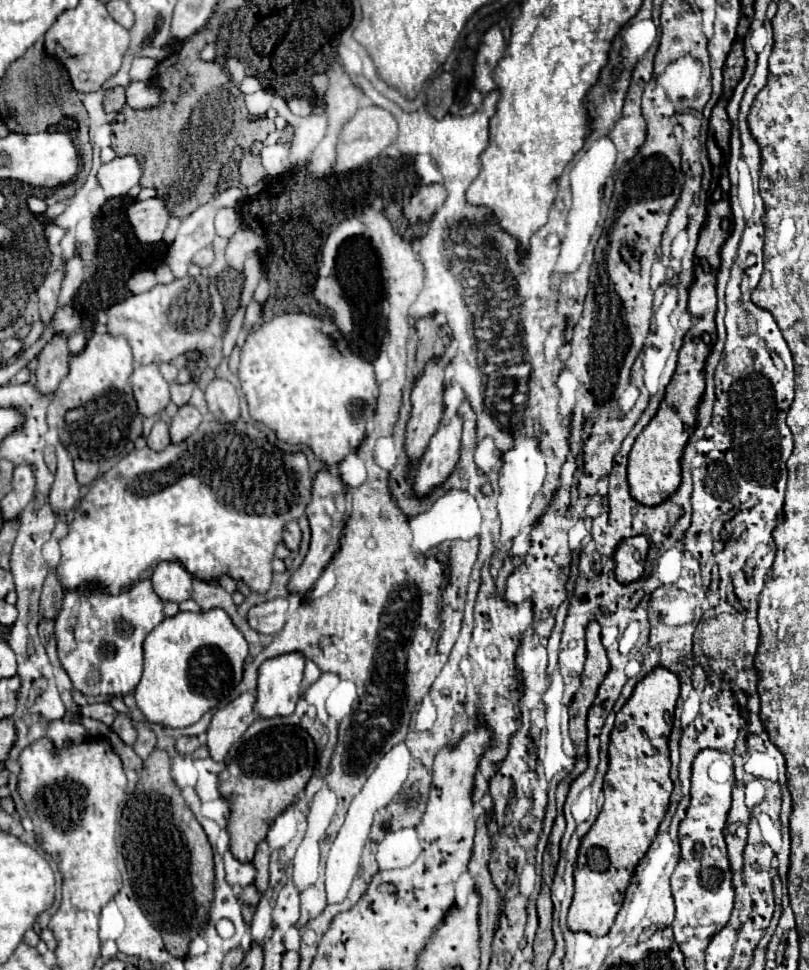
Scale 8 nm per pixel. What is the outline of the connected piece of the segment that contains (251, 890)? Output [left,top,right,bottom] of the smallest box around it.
[237,884,261,906]

